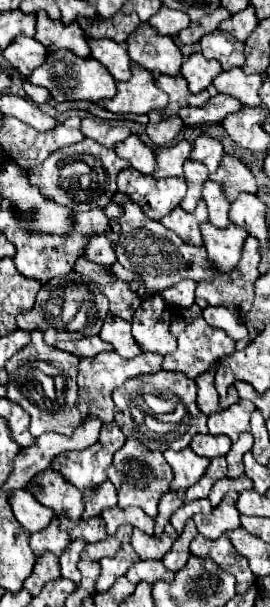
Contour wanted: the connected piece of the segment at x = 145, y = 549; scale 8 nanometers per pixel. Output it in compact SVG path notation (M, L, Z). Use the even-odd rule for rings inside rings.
M172 524L166 526L162 538L148 536L148 534L144 534L142 530L134 528L130 544L132 544L132 548L136 550L136 554L138 554L142 560L144 560L144 558L162 558L162 556L170 550L170 546L176 542L176 538L178 538L178 534L176 534L176 530L172 528Z

